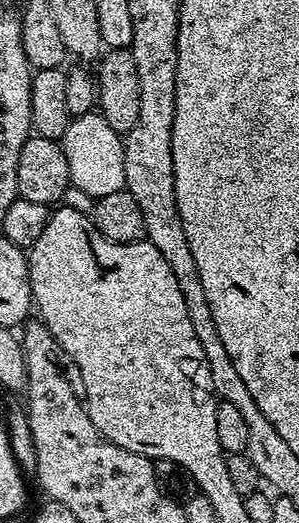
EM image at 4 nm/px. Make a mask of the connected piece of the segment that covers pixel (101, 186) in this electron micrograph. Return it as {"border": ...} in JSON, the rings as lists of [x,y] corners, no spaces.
{"border":[[[92,110],[72,116],[61,141],[65,162],[69,162],[70,187],[84,192],[90,198],[98,198],[105,194],[117,194],[125,188],[125,162],[123,161],[124,137],[105,122],[98,111]]]}

